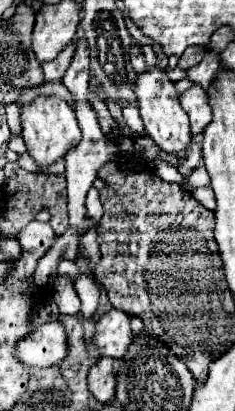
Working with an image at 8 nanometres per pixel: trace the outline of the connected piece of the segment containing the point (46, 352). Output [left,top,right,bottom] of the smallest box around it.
[18,321,68,367]

